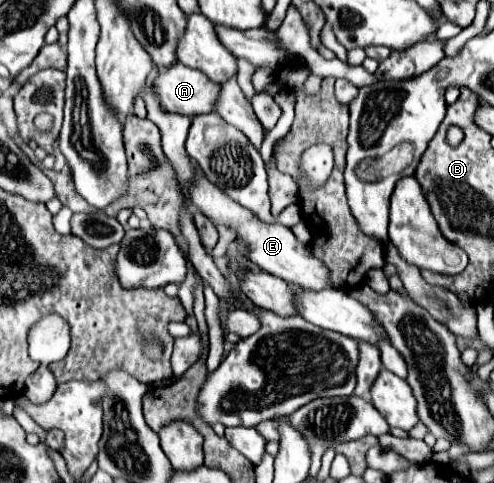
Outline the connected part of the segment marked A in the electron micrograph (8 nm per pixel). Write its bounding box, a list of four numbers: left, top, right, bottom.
[151,63,219,117]

